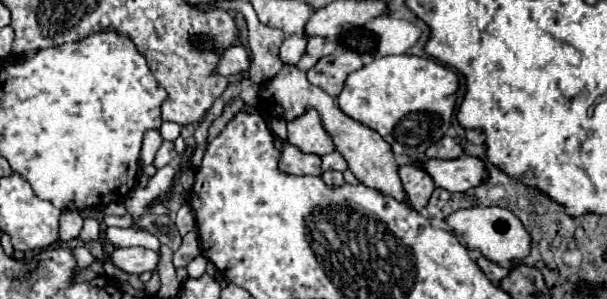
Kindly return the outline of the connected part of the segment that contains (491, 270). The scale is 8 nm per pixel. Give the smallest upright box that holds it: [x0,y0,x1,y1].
[476,257,508,283]

